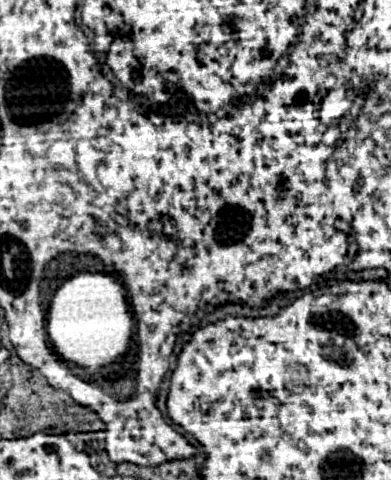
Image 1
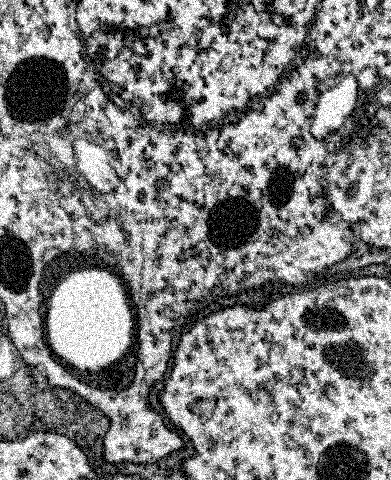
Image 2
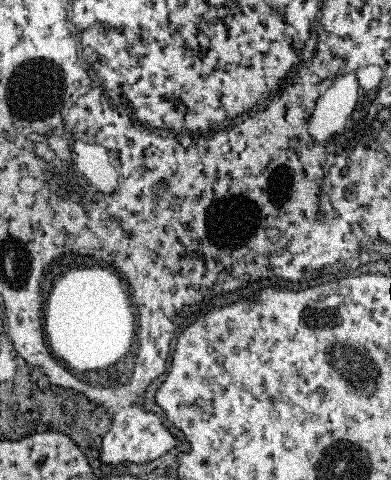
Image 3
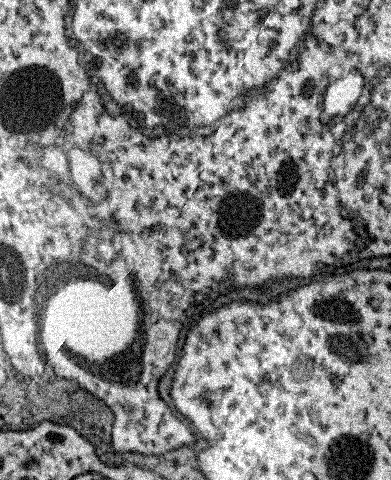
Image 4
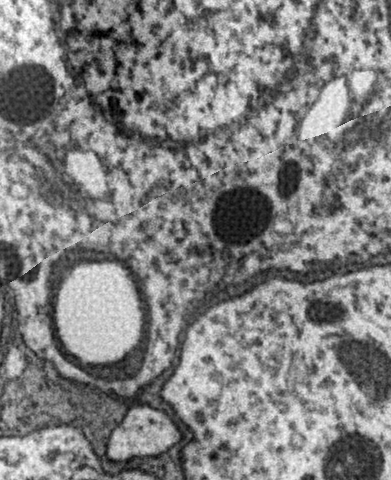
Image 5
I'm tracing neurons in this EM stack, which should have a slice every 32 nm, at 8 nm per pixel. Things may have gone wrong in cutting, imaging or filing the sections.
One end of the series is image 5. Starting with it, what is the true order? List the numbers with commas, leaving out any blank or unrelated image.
5, 3, 2, 4, 1

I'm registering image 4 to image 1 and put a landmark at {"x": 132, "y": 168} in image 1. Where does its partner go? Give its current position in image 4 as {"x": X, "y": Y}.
{"x": 126, "y": 178}

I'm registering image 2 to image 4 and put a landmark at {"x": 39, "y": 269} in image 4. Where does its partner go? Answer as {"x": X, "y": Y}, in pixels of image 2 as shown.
{"x": 45, "y": 259}

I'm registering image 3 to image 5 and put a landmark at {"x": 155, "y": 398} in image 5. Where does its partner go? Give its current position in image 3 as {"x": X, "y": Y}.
{"x": 146, "y": 403}

